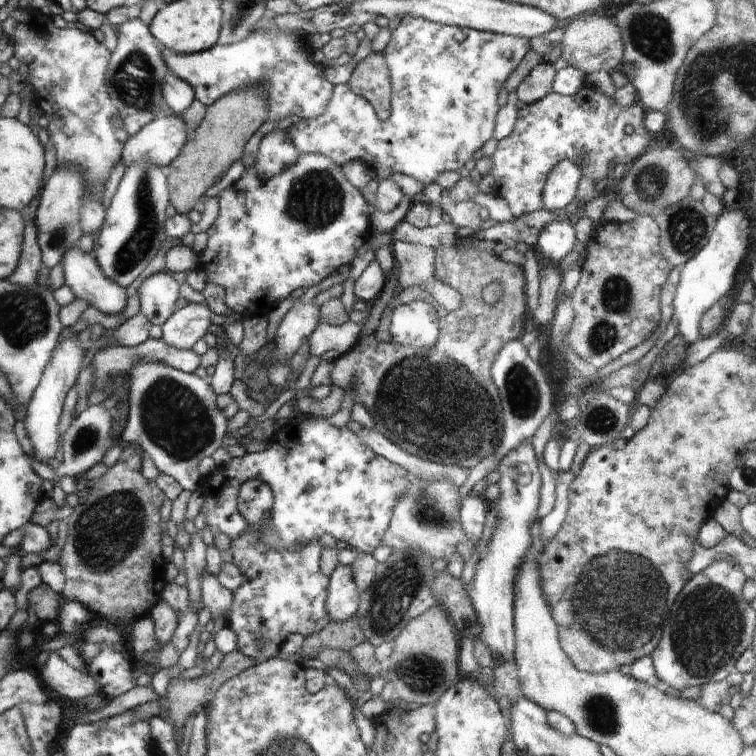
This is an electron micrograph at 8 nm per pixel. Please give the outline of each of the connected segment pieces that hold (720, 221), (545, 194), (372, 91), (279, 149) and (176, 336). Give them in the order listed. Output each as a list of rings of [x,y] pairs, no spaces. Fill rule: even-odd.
[[[727,209],[715,219],[715,227],[708,242],[702,250],[699,250],[692,258],[688,259],[682,272],[680,272],[680,282],[676,286],[676,294],[672,300],[672,320],[678,326],[678,333],[687,344],[694,344],[700,340],[699,324],[704,316],[704,312],[722,301],[722,298],[730,292],[736,280],[739,266],[744,261],[744,255],[749,250],[748,240],[750,222],[744,212],[738,209]]]
[[[562,160],[556,164],[548,174],[542,190],[543,208],[562,212],[576,197],[580,178],[582,178],[582,172],[574,162]]]
[[[382,52],[372,53],[358,62],[347,82],[350,91],[356,96],[370,102],[372,108],[381,119],[387,119],[391,111],[392,82],[390,72]]]
[[[277,127],[261,138],[254,168],[258,178],[272,178],[294,166],[298,159],[298,150],[294,148],[294,142],[287,130]]]
[[[189,303],[176,309],[162,327],[162,340],[174,350],[190,350],[204,338],[211,325],[212,310],[206,304]]]

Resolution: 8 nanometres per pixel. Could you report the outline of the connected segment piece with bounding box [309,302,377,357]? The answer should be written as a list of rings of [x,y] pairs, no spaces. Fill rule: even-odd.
[[[377,302],[367,309],[367,316],[358,324],[348,320],[343,325],[332,326],[320,321],[309,338],[311,356],[321,356],[330,350],[340,352],[340,355],[347,353],[357,343],[358,334],[370,320],[376,305]]]

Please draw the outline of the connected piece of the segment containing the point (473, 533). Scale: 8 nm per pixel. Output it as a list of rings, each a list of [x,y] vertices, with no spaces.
[[[467,495],[463,498],[459,510],[460,526],[464,536],[470,542],[478,543],[486,515],[490,510],[490,503],[486,500],[484,495]]]

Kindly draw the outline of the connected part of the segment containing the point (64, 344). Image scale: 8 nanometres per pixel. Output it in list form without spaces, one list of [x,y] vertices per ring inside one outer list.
[[[68,336],[64,340],[56,343],[56,348],[52,352],[52,358],[48,366],[44,368],[43,378],[40,379],[39,386],[32,394],[31,401],[27,406],[25,416],[25,428],[34,447],[34,456],[44,464],[54,466],[57,461],[54,454],[61,445],[62,434],[59,432],[60,418],[63,412],[64,400],[68,390],[75,385],[80,366],[84,362],[84,348],[80,344],[77,336]]]

